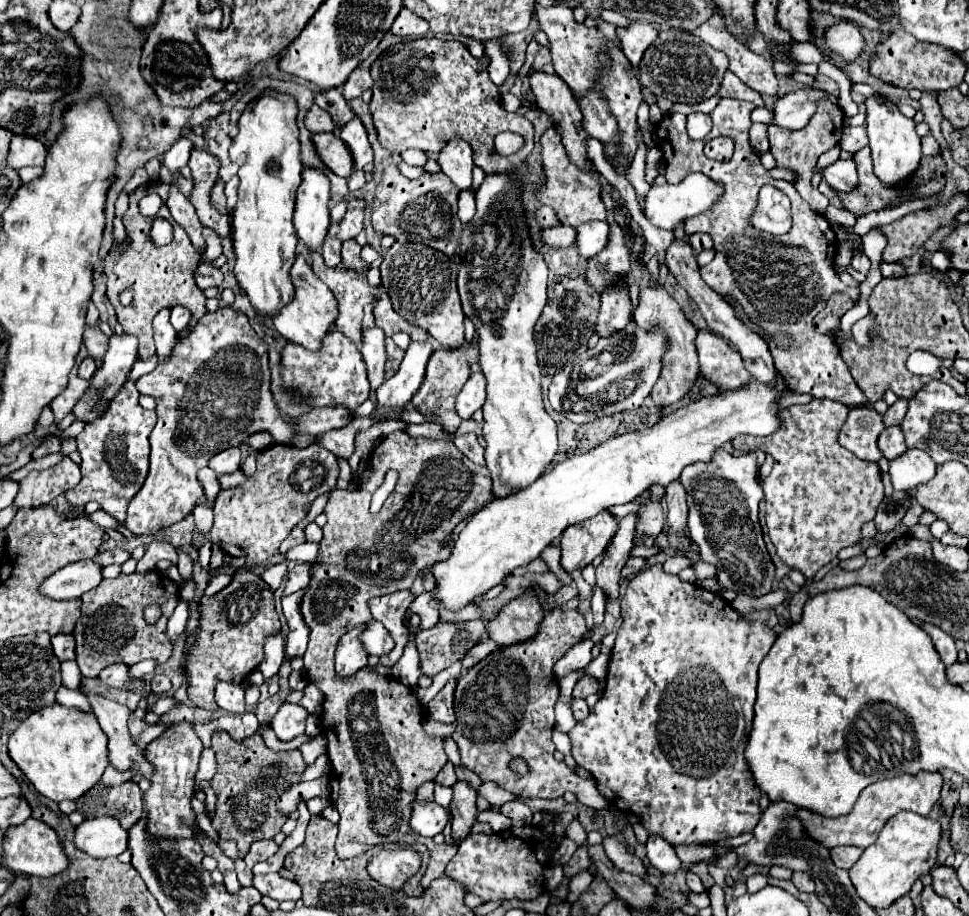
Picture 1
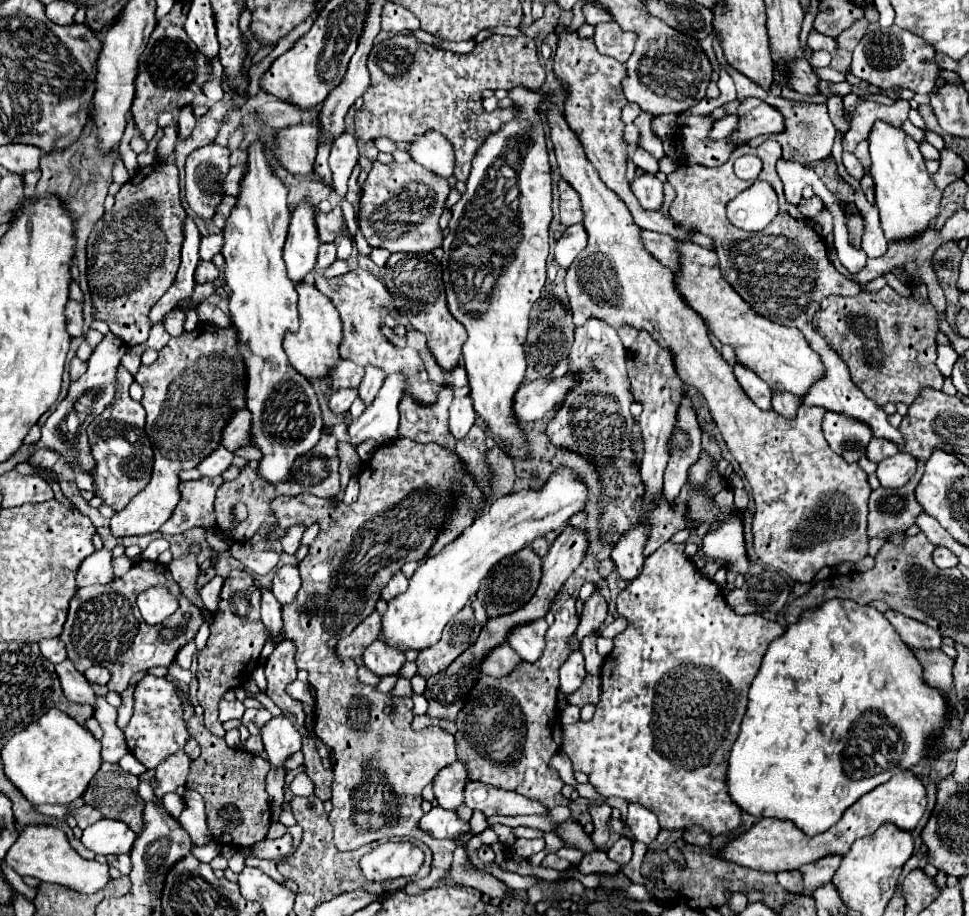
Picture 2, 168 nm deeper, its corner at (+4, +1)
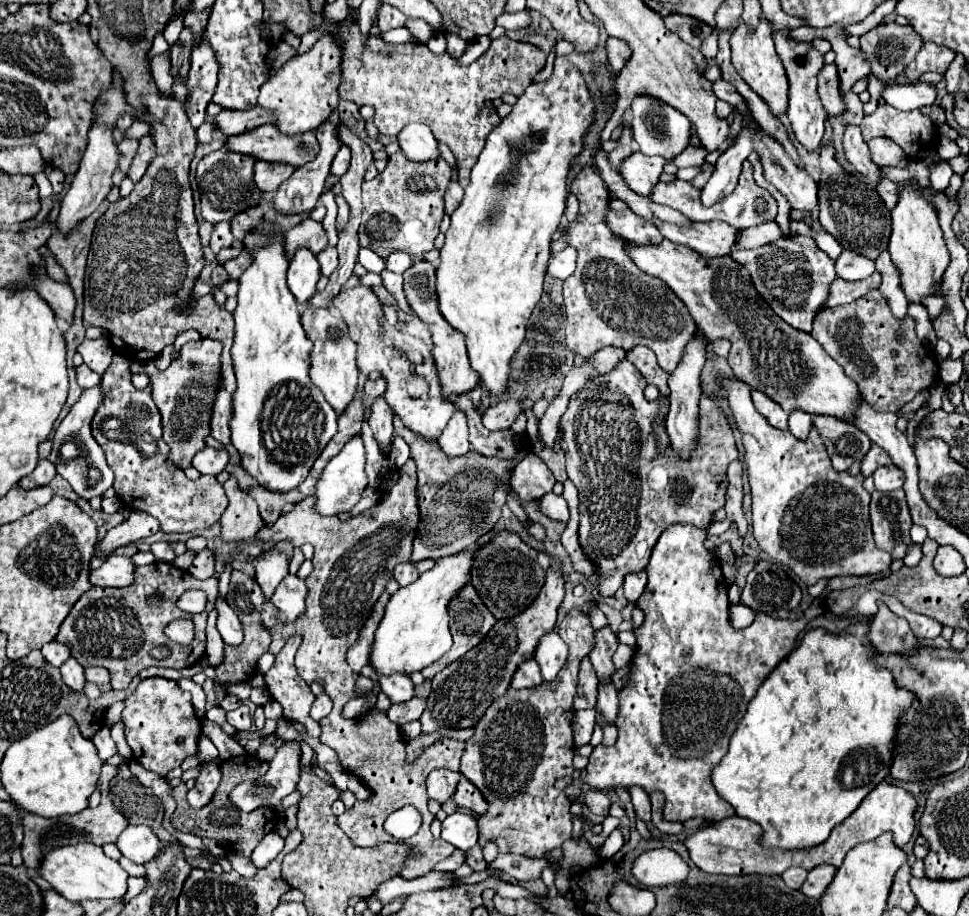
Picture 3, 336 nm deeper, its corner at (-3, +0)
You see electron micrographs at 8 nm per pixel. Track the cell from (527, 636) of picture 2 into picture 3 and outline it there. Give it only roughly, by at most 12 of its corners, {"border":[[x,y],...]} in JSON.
{"border":[[556,631],[544,635],[534,659],[544,681],[554,681],[568,657]]}

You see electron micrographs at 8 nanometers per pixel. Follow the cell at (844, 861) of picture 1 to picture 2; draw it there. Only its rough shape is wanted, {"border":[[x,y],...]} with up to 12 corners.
{"border":[[829,854],[799,868],[805,894],[833,878],[843,856]]}

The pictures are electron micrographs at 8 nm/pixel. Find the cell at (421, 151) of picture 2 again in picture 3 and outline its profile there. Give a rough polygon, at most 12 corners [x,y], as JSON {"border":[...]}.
{"border":[[410,123],[398,135],[412,161],[438,157],[438,141],[424,123]]}

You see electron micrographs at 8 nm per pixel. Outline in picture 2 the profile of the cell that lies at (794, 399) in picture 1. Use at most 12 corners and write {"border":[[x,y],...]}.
{"border":[[733,364],[737,382],[761,410],[771,406],[769,386],[751,368]]}

